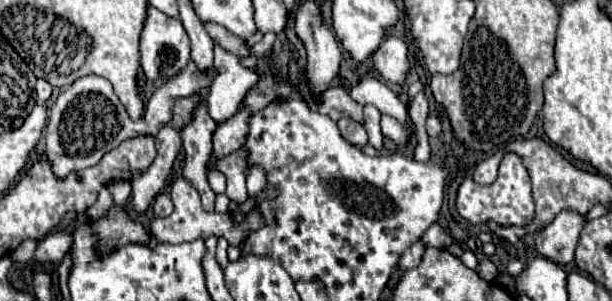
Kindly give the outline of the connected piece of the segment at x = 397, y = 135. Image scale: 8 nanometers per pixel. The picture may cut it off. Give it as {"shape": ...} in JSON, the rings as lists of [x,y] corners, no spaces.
{"shape":[[[382,114],[382,118],[380,118],[380,126],[382,126],[382,134],[392,138],[396,144],[406,144],[406,140],[412,134],[412,128],[404,130],[404,126],[398,120],[394,120],[392,116],[386,116],[386,114]]]}

